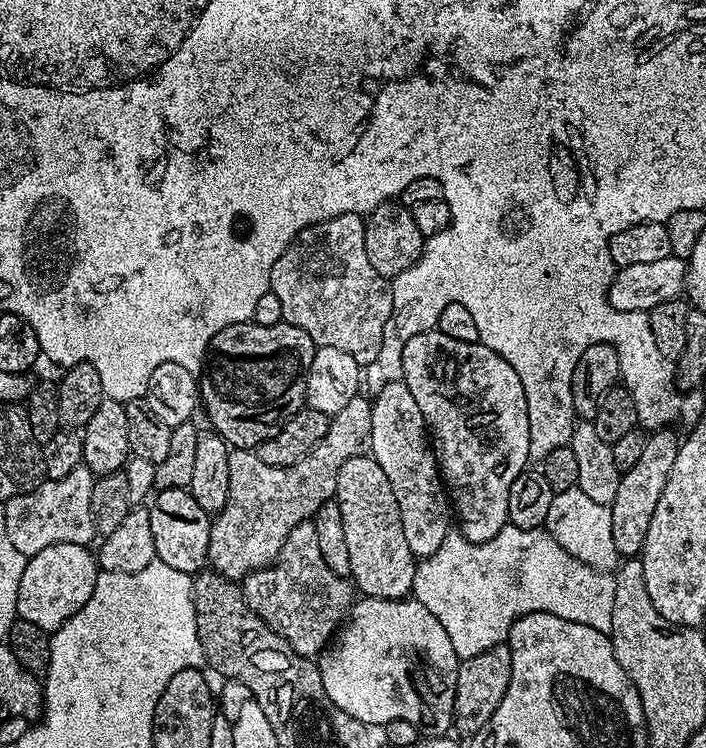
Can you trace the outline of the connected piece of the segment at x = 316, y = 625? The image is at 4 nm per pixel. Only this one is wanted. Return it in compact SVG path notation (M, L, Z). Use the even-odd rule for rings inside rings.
M303 520L298 526L294 526L294 530L290 530L274 564L248 573L242 581L242 595L248 609L269 630L277 632L293 652L309 658L319 657L344 623L354 603L352 592L354 593L354 585L351 579L334 574L334 570L330 570L330 566L326 566L326 561L322 559L322 550L318 550L318 534L314 534L311 520Z

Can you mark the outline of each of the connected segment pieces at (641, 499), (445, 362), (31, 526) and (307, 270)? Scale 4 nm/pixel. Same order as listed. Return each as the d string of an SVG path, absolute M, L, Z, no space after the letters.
M671 427L649 431L646 435L646 446L642 449L638 462L634 462L634 466L630 466L630 470L623 472L620 477L618 494L614 494L614 502L610 507L613 512L611 529L614 532L614 544L621 557L639 557L646 542L646 530L650 530L654 506L658 506L658 498L662 498L662 490L666 487L670 470L674 470L674 458L678 458L681 437L672 432L675 431Z
M438 330L430 332L419 332L414 338L410 338L404 344L402 350L402 370L404 371L403 382L414 394L414 402L418 402L418 410L422 410L422 418L430 433L431 439L435 441L434 451L443 479L445 489L450 497L451 507L454 509L454 516L460 519L458 532L465 536L468 541L476 544L484 543L496 536L500 530L508 524L508 507L510 506L510 486L514 486L514 478L522 474L530 464L530 434L526 431L526 390L522 390L522 378L514 374L514 366L506 362L494 350L490 350L482 343L458 342Z
M80 464L70 470L66 478L45 479L34 491L7 501L2 510L6 514L6 535L10 537L10 546L27 558L55 544L91 545L91 540L95 541L98 536L90 510L90 494L94 494L95 481L90 469Z
M344 212L321 224L311 224L289 242L288 249L274 262L272 267L271 292L276 294L282 306L283 323L306 330L317 348L334 346L334 350L346 350L361 366L378 358L382 346L382 330L392 313L392 286L389 277L378 274L366 258L364 237L365 217L358 212Z

